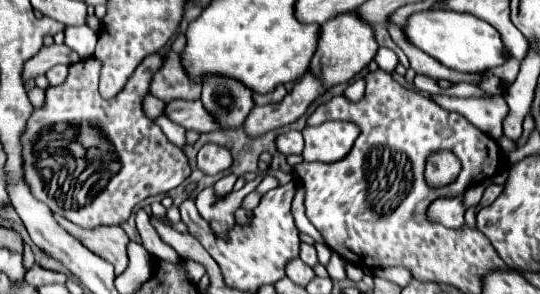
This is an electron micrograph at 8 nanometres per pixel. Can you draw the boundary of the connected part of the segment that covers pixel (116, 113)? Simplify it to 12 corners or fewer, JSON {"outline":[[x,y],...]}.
{"outline":[[161,56],[103,100],[69,66],[21,134],[37,200],[83,228],[191,174],[141,108]]}

